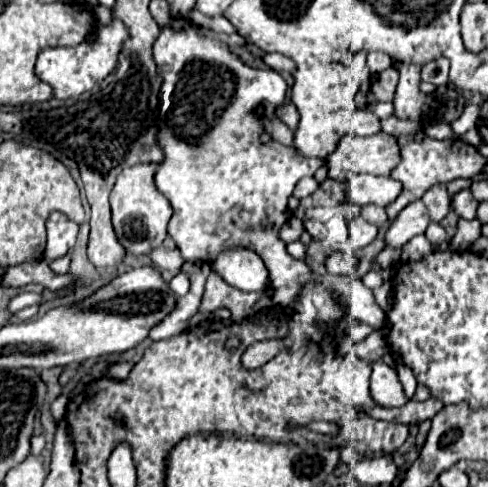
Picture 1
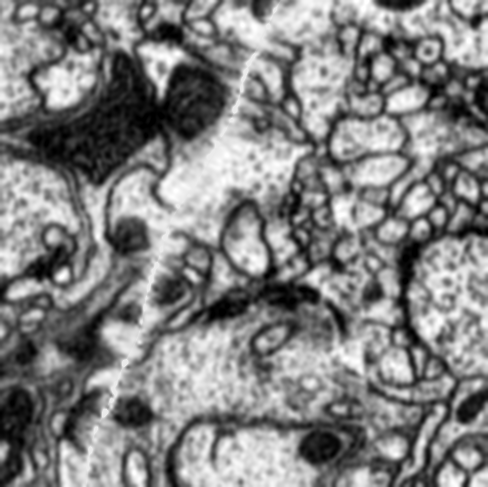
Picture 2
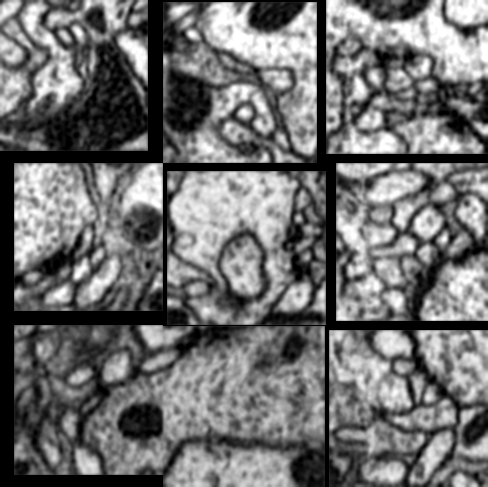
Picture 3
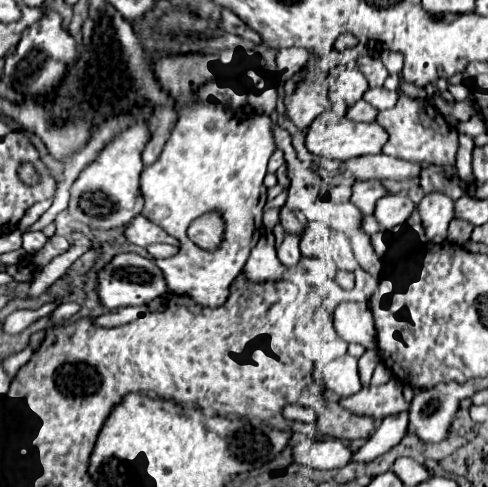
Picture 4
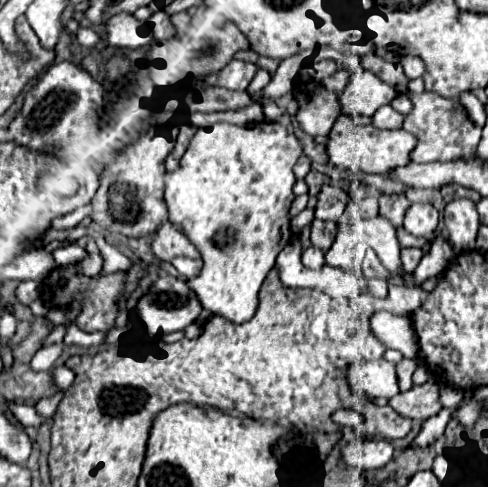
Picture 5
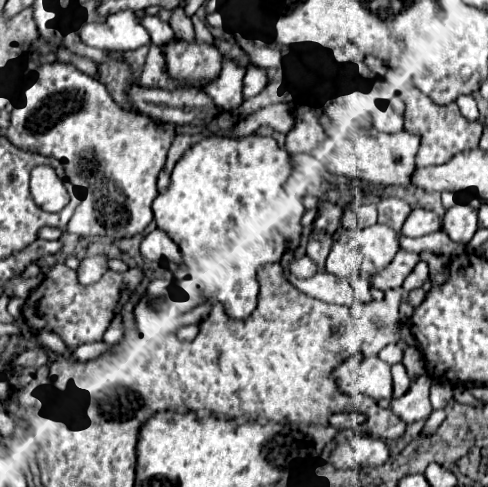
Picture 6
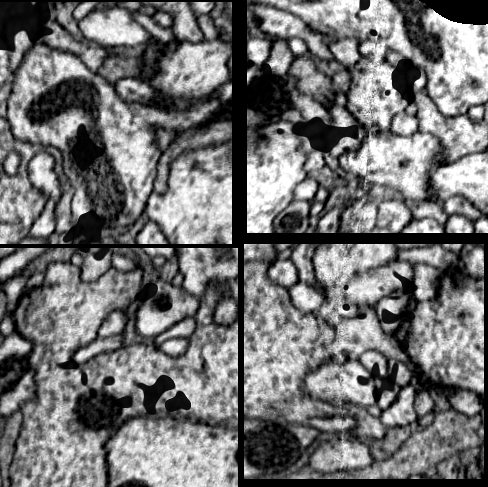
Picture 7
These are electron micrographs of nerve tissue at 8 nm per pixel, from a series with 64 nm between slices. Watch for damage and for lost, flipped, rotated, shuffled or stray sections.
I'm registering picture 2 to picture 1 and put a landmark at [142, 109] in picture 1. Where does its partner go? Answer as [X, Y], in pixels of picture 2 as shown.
[136, 118]

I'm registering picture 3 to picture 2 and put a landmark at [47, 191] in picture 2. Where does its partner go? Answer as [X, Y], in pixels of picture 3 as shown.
[65, 184]

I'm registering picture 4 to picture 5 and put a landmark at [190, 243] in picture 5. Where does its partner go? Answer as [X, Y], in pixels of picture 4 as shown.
[163, 232]

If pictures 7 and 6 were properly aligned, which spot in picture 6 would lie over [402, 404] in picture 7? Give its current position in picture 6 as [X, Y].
[414, 395]

